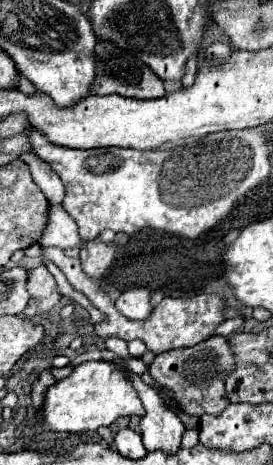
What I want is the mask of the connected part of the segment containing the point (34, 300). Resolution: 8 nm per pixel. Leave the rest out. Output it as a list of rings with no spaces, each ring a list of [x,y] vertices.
[[[36,266],[36,268],[28,270],[26,290],[30,294],[28,306],[24,308],[26,316],[44,314],[60,300],[60,294],[58,294],[58,288],[56,288],[56,280],[46,270],[46,266]]]

